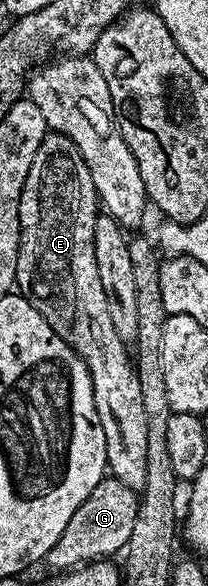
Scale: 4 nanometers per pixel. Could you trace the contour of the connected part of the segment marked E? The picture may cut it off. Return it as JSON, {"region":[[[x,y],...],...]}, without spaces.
{"region":[[[52,131],[45,134],[43,143],[39,143],[39,151],[35,151],[35,160],[31,163],[31,171],[27,171],[27,183],[23,183],[23,191],[19,199],[19,223],[21,224],[21,242],[17,248],[17,279],[16,288],[21,296],[27,298],[31,303],[31,307],[35,307],[39,311],[39,315],[43,315],[43,319],[47,319],[47,323],[59,334],[59,336],[71,346],[79,356],[83,359],[83,363],[87,367],[87,371],[91,375],[91,387],[95,391],[95,411],[99,411],[99,423],[103,423],[103,439],[107,443],[107,459],[105,460],[108,472],[112,476],[117,477],[124,483],[126,489],[144,490],[145,480],[147,479],[147,415],[143,412],[143,391],[139,391],[139,379],[137,378],[137,367],[134,358],[131,356],[130,346],[123,339],[119,339],[119,334],[115,331],[114,324],[111,323],[111,314],[107,311],[107,295],[103,295],[103,283],[99,279],[99,267],[95,267],[95,223],[99,216],[99,202],[97,200],[97,192],[95,191],[95,183],[91,179],[91,171],[87,167],[87,163],[83,159],[83,155],[79,151],[79,147],[75,147],[75,143],[67,135],[62,133],[54,133]]]}

